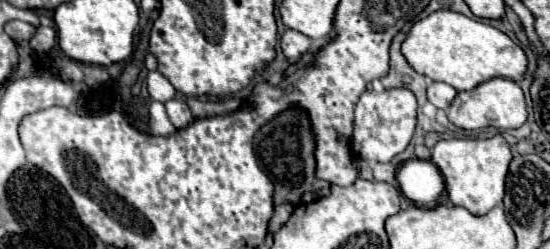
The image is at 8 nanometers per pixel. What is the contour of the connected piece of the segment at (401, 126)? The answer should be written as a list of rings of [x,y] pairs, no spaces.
[[[392,88],[376,94],[374,90],[366,90],[356,104],[354,110],[354,138],[352,152],[356,158],[364,158],[368,162],[390,162],[396,154],[400,154],[416,126],[416,98],[406,88]]]

